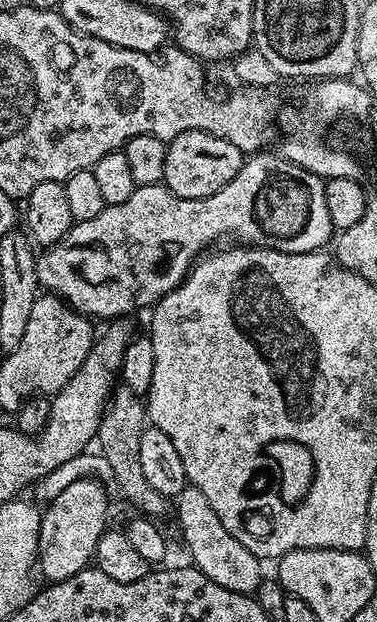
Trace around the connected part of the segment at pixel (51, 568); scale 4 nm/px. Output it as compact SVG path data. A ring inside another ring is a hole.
M78 478L70 482L50 502L50 507L42 510L40 524L40 540L38 541L37 571L46 577L47 583L68 580L76 576L76 572L87 569L91 565L98 542L108 529L106 517L110 514L110 502L106 499L106 490L94 478Z

